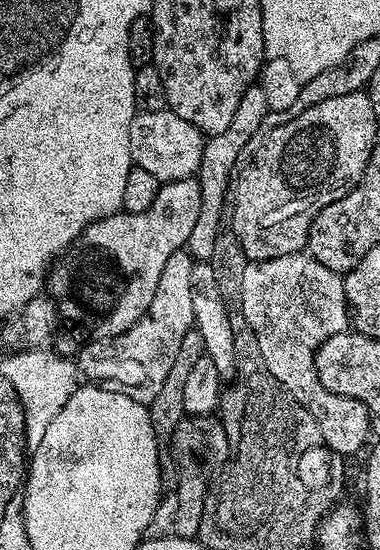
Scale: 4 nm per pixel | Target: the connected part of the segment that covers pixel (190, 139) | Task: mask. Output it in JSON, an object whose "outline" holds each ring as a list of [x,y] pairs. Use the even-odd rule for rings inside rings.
{"outline":[[[173,111],[139,112],[129,124],[129,152],[136,166],[157,176],[160,184],[190,178],[201,164],[205,136],[189,120],[181,120]]]}

